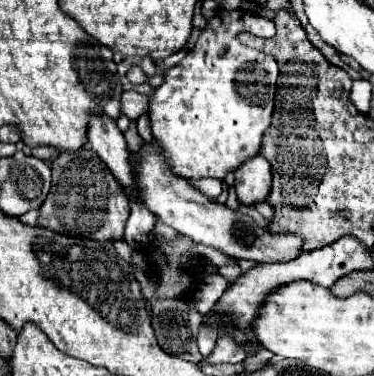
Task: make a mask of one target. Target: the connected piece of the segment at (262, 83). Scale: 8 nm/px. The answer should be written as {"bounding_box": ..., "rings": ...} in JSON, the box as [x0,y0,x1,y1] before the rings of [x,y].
{"bounding_box":[117,18,279,180],"rings":[[[211,18],[207,20],[207,28],[203,32],[199,32],[195,46],[189,50],[189,54],[185,56],[183,62],[179,62],[173,68],[163,70],[163,84],[153,90],[153,96],[151,96],[149,82],[133,86],[129,80],[125,80],[125,70],[131,64],[141,66],[143,72],[147,74],[147,78],[151,78],[155,72],[159,72],[159,66],[153,62],[151,56],[141,56],[141,58],[131,56],[131,58],[125,58],[117,64],[117,76],[119,76],[121,86],[125,90],[135,90],[139,94],[149,96],[147,114],[151,120],[153,136],[163,146],[165,156],[169,156],[173,172],[187,176],[187,178],[193,178],[193,180],[207,178],[207,176],[223,180],[223,176],[229,170],[239,168],[247,158],[259,154],[261,136],[271,124],[279,68],[277,68],[277,62],[273,58],[265,56],[263,52],[257,52],[253,48],[239,44],[235,36],[223,34],[219,18],[215,18],[213,22],[211,22]]]}

